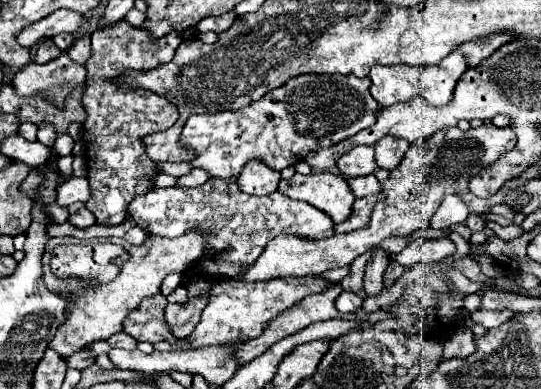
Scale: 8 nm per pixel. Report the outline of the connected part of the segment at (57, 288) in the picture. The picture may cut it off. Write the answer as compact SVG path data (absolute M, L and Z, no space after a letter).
M190 229L184 233L184 237L152 237L152 233L146 233L146 239L142 245L130 245L126 239L107 237L99 239L99 242L120 243L128 253L130 261L121 263L122 271L114 281L104 285L88 287L87 285L75 283L75 279L57 278L50 268L50 257L52 251L61 245L61 237L52 237L48 240L45 252L42 257L43 278L50 290L55 291L59 296L68 298L68 321L60 325L54 339L50 341L50 347L58 351L64 359L68 359L72 353L84 349L88 343L96 339L108 339L114 333L122 331L122 319L138 307L138 303L144 297L156 295L160 291L160 283L168 273L186 271L192 263L200 259L200 253L204 253L204 233L196 233L196 229Z

